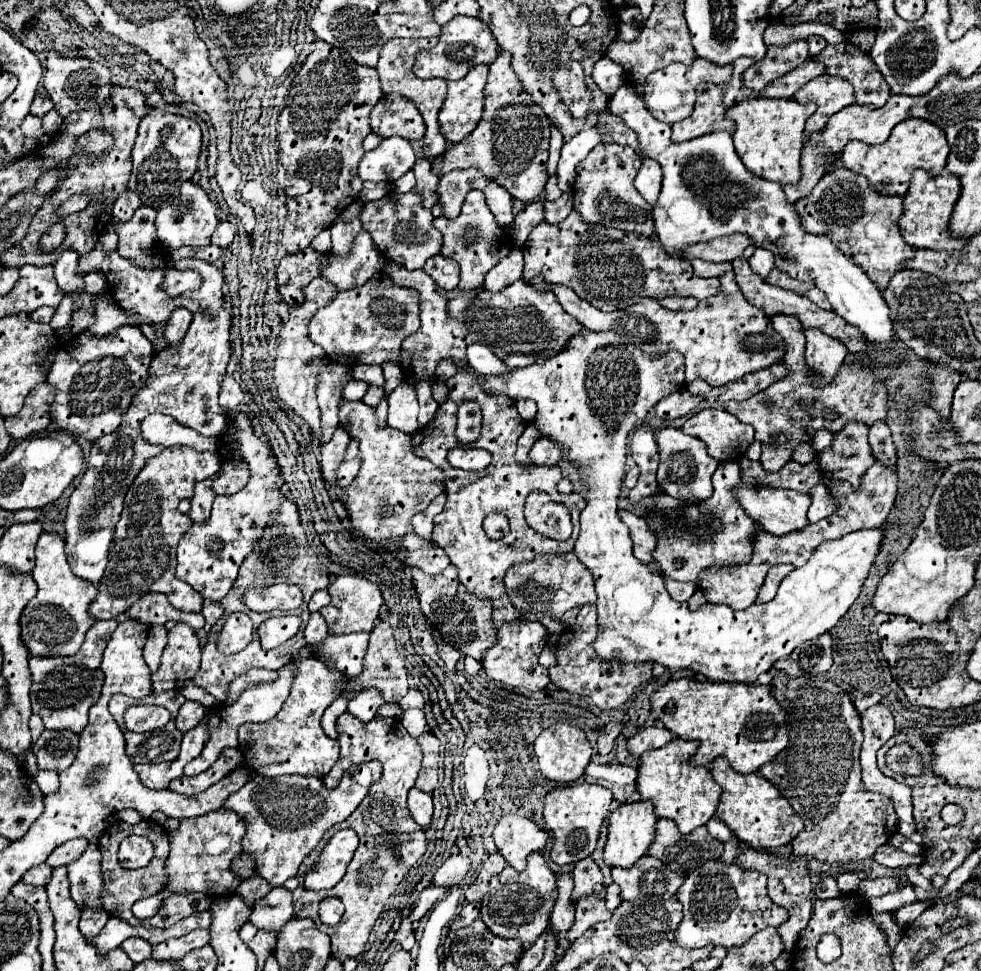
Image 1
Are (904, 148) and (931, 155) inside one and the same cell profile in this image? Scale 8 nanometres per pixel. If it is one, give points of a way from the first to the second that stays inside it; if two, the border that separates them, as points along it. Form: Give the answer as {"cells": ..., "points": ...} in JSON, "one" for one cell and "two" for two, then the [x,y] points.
{"cells":"one","points":[[918,153]]}

